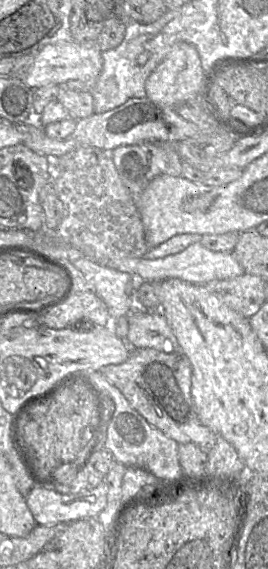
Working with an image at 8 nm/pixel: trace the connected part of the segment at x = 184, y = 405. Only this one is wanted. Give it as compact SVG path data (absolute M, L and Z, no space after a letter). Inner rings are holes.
M154 348L132 349L123 363L107 365L98 371L122 392L131 407L150 425L178 444L194 443L206 453L216 444L218 435L203 425L195 413L191 397L192 366L185 354L165 353Z

